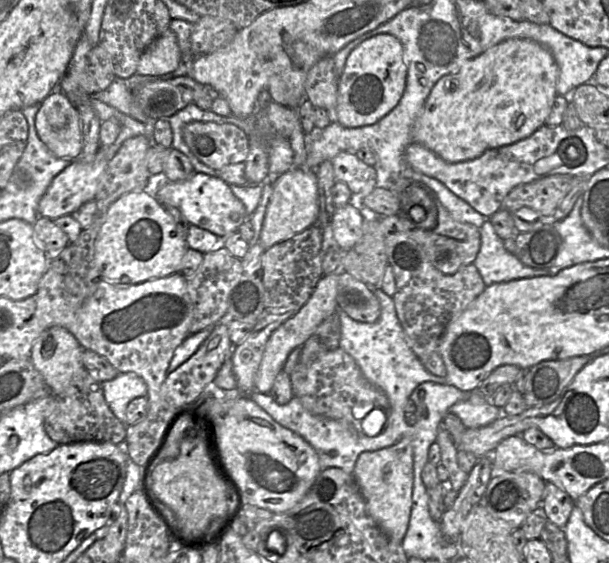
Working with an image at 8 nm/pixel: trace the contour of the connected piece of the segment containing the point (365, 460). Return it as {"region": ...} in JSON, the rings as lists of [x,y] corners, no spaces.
{"region":[[[409,438],[390,447],[359,455],[353,476],[365,499],[367,510],[380,529],[393,541],[401,543],[409,524],[414,480],[414,458]]]}

